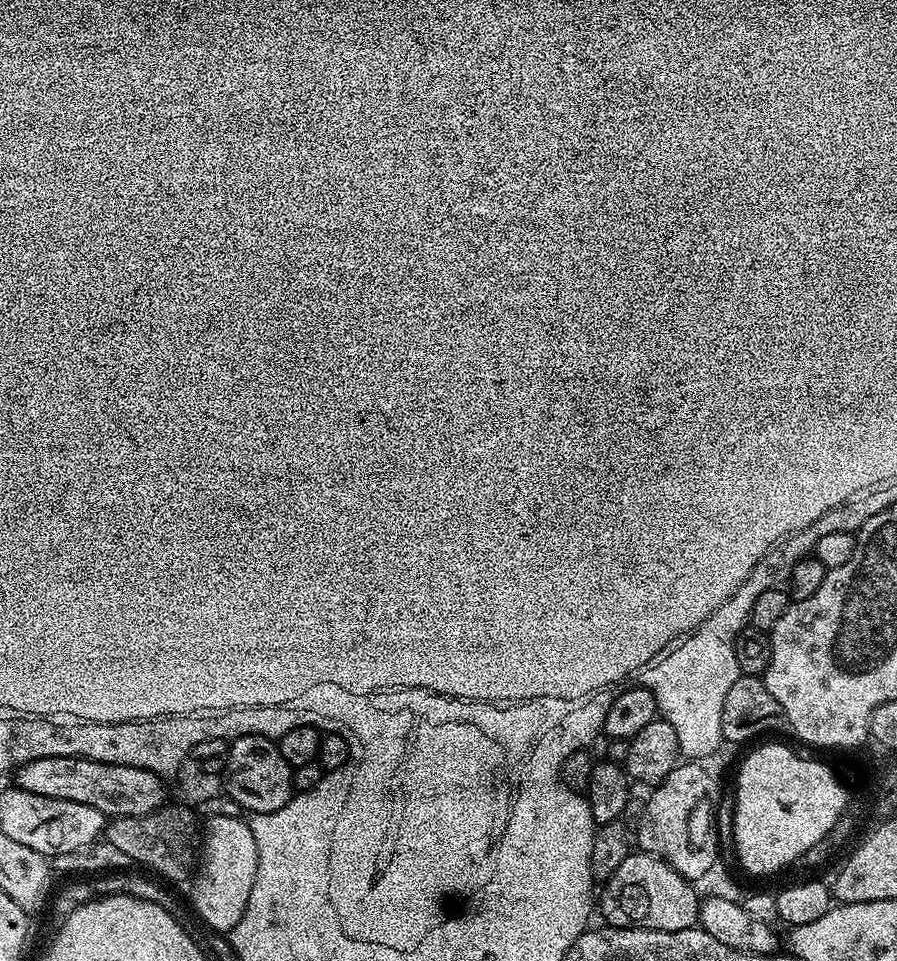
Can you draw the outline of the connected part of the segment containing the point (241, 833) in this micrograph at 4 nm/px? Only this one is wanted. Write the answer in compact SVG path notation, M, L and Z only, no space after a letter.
M235 816L234 818L211 818L207 821L208 829L202 832L202 855L198 860L198 867L194 872L192 884L192 904L199 923L205 929L213 928L216 932L231 933L234 926L246 914L246 902L250 902L250 890L254 886L254 878L258 870L258 846L254 842L252 825L247 819Z

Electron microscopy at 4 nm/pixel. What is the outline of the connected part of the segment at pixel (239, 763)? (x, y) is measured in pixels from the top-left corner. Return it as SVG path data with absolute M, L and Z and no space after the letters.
M244 736L233 739L228 745L228 755L224 757L222 781L227 796L245 813L273 812L282 810L294 795L292 768L282 758L280 745L275 739L262 736Z

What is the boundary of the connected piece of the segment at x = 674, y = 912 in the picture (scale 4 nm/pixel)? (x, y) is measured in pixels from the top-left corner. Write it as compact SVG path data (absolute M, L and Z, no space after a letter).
M633 851L624 859L622 866L614 870L610 879L603 881L604 893L598 896L598 912L605 916L607 923L613 928L645 928L646 930L662 930L677 932L693 927L700 918L701 897L696 896L693 881L687 880L678 870L674 870L664 860L650 855L649 852Z

